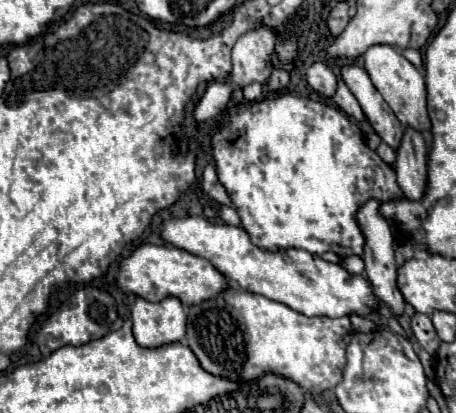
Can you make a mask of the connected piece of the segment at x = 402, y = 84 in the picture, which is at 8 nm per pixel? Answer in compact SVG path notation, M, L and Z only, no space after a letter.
M372 46L364 54L364 68L376 86L376 90L382 94L382 98L388 102L396 118L402 126L412 126L418 132L430 130L430 118L426 110L426 84L422 74L392 46Z

